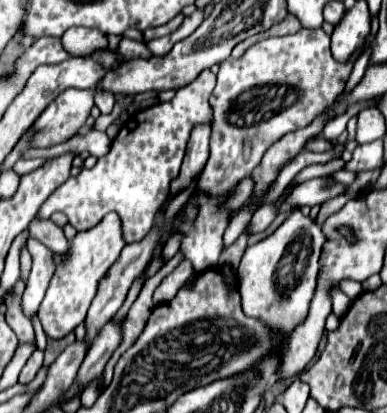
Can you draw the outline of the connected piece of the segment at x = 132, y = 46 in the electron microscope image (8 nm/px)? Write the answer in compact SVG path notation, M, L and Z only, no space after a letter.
M122 38L120 42L120 52L126 56L126 58L150 58L152 52L148 50L146 44L138 42L138 40L128 40L128 38Z

